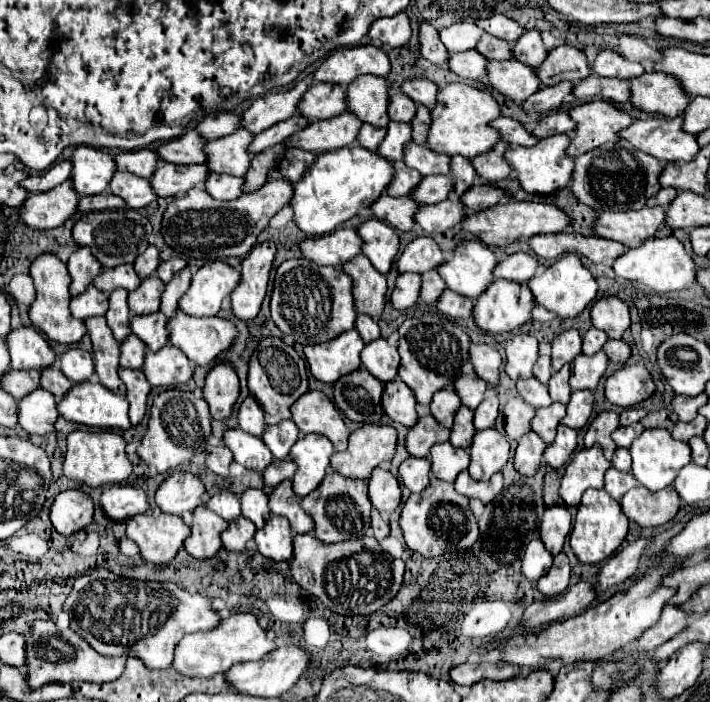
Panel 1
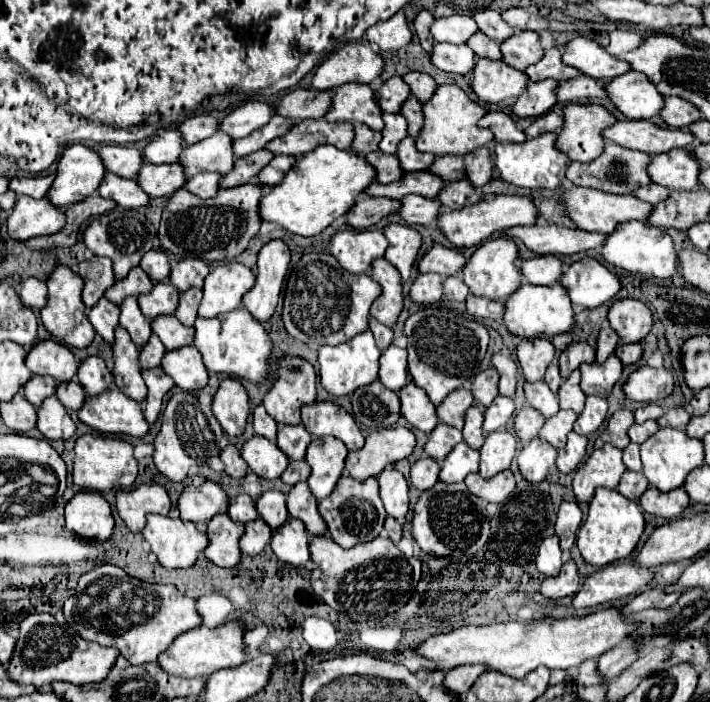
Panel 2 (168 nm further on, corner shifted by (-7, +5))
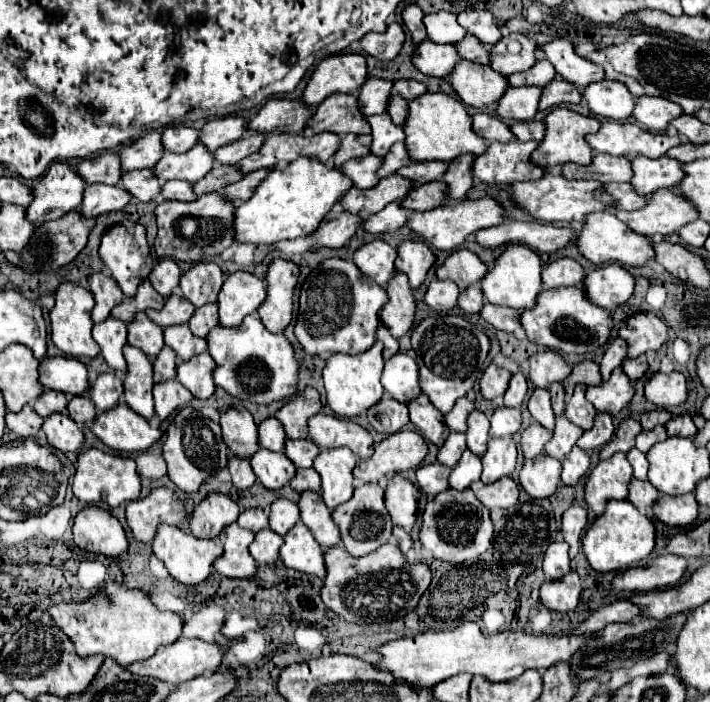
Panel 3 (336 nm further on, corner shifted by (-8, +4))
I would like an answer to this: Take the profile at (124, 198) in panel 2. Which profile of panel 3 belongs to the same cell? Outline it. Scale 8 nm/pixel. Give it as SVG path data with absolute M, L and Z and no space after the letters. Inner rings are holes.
M86 186L84 198L78 212L84 218L96 218L106 212L122 210L130 202L130 194L122 192L120 186Z

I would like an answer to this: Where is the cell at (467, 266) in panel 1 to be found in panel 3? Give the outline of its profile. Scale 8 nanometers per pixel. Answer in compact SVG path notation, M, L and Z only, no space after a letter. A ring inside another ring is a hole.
M506 246L504 254L500 254L494 268L488 270L488 274L480 282L480 286L490 304L526 310L526 308L536 306L536 298L542 292L540 274L542 274L542 258L538 256L538 252L534 252L526 246Z

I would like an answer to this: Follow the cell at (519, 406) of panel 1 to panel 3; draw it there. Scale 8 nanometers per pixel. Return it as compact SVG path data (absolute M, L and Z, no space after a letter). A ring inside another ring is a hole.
M532 422L524 432L522 432L522 454L524 458L536 458L538 454L544 452L546 442L550 442L552 432L546 430L544 426L538 426L536 422Z

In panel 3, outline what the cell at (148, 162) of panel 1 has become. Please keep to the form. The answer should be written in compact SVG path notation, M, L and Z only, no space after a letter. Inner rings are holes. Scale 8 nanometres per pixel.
M102 152L102 154L96 154L92 158L86 158L76 166L76 174L86 184L116 186L120 182L120 176L122 176L118 154Z

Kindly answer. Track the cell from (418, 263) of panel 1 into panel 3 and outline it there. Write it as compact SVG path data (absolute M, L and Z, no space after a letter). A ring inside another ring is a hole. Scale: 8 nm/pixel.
M460 248L452 252L446 262L436 270L436 276L440 280L452 280L458 284L460 290L480 282L488 272L488 266L470 250Z

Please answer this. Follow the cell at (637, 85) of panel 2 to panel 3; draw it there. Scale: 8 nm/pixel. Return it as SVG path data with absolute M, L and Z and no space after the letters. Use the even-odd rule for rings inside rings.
M594 82L582 90L582 98L588 102L592 114L612 120L626 120L632 116L634 96L620 82Z

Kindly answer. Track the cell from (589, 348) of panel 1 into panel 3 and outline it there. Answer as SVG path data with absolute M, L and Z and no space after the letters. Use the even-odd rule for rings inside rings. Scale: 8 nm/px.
M614 338L610 342L610 346L604 352L604 358L600 362L600 372L602 372L602 378L604 380L610 378L610 374L612 374L614 368L620 368L622 366L622 362L626 358L626 352L628 352L628 346L626 346L626 342L622 338Z

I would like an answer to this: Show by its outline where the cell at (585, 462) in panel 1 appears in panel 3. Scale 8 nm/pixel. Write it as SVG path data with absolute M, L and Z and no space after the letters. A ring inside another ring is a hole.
M614 454L610 460L602 460L586 476L586 502L600 516L610 500L626 500L628 484L632 480L632 466L626 454Z

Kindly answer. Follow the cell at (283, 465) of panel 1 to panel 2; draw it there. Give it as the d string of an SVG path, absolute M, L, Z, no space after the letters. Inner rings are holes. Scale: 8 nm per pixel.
M303 459L301 461L289 461L285 473L281 475L281 481L289 483L289 485L295 485L297 481L307 481L309 473L311 473L311 469Z

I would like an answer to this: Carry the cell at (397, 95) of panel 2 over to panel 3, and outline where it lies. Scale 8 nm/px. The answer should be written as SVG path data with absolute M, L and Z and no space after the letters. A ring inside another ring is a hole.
M366 78L366 82L360 86L358 92L358 106L364 116L372 114L384 114L386 102L390 98L392 84L378 78Z

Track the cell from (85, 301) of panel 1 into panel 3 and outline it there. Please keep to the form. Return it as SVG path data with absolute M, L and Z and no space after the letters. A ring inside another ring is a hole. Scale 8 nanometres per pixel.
M108 318L106 322L94 324L92 336L94 336L96 344L100 346L102 356L108 362L108 366L126 374L126 362L124 362L124 356L122 356L122 348L128 342L126 340L128 338L126 324L118 322L114 318Z

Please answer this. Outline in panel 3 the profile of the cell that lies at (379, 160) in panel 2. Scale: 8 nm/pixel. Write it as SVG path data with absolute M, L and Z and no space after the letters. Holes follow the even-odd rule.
M368 154L364 158L354 158L350 162L344 162L340 166L340 172L344 176L348 176L356 188L364 190L364 188L378 184L376 170L378 170L380 164L382 164L382 158L374 158L372 154Z

